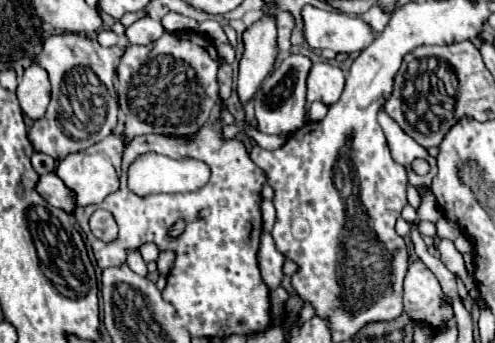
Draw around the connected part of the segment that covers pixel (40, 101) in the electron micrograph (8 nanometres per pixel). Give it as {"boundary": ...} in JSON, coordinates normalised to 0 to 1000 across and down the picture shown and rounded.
{"boundary":[[[63,187],[34,251],[34,286],[42,321],[63,350],[83,344],[99,303],[99,268],[103,268],[103,239],[95,210],[79,187]]]}

